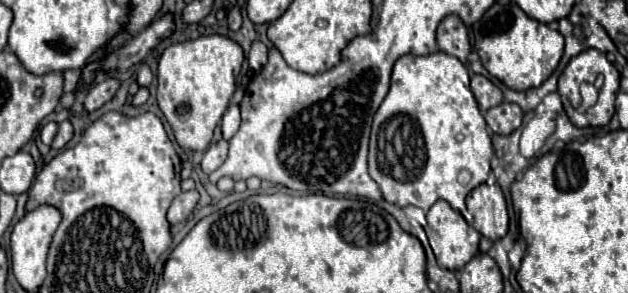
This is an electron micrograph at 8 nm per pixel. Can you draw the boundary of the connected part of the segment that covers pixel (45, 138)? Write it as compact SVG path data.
M46 123L46 125L42 126L39 130L42 143L44 145L50 145L52 139L54 139L54 135L56 135L56 131L58 131L58 125L56 123Z

